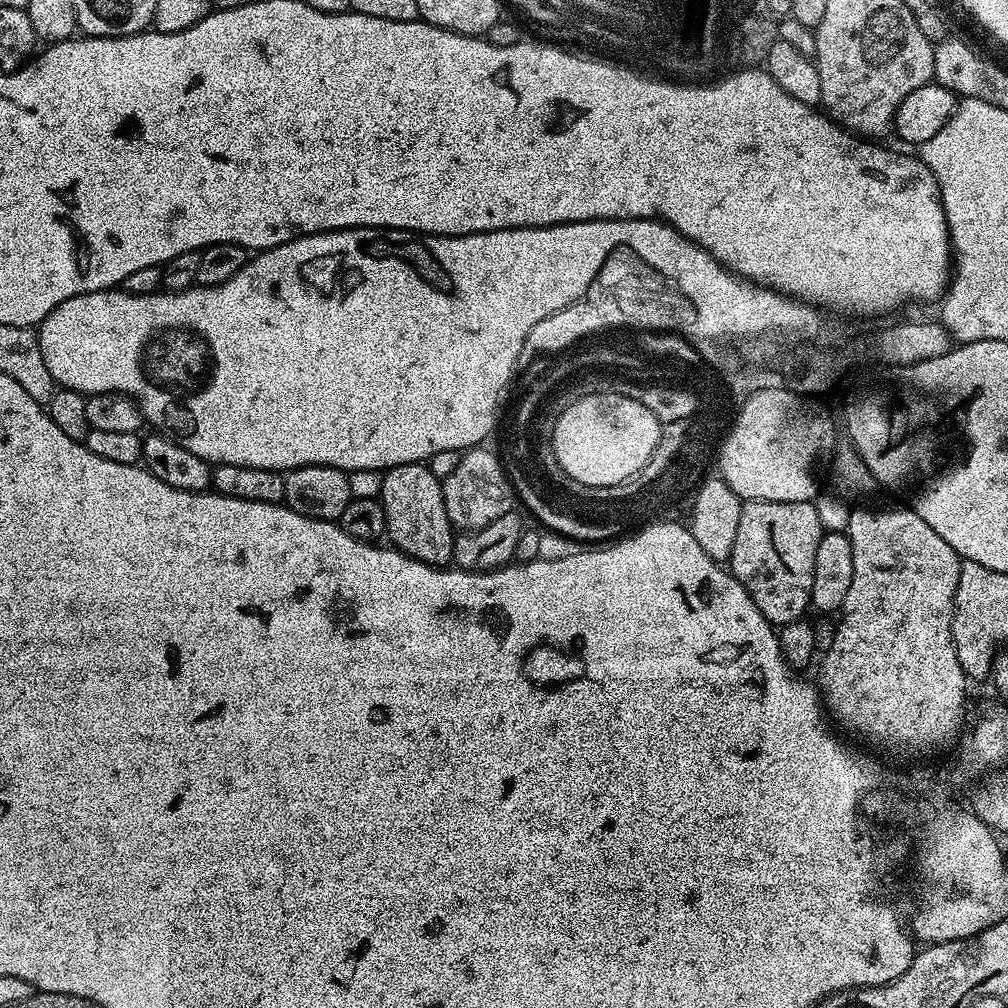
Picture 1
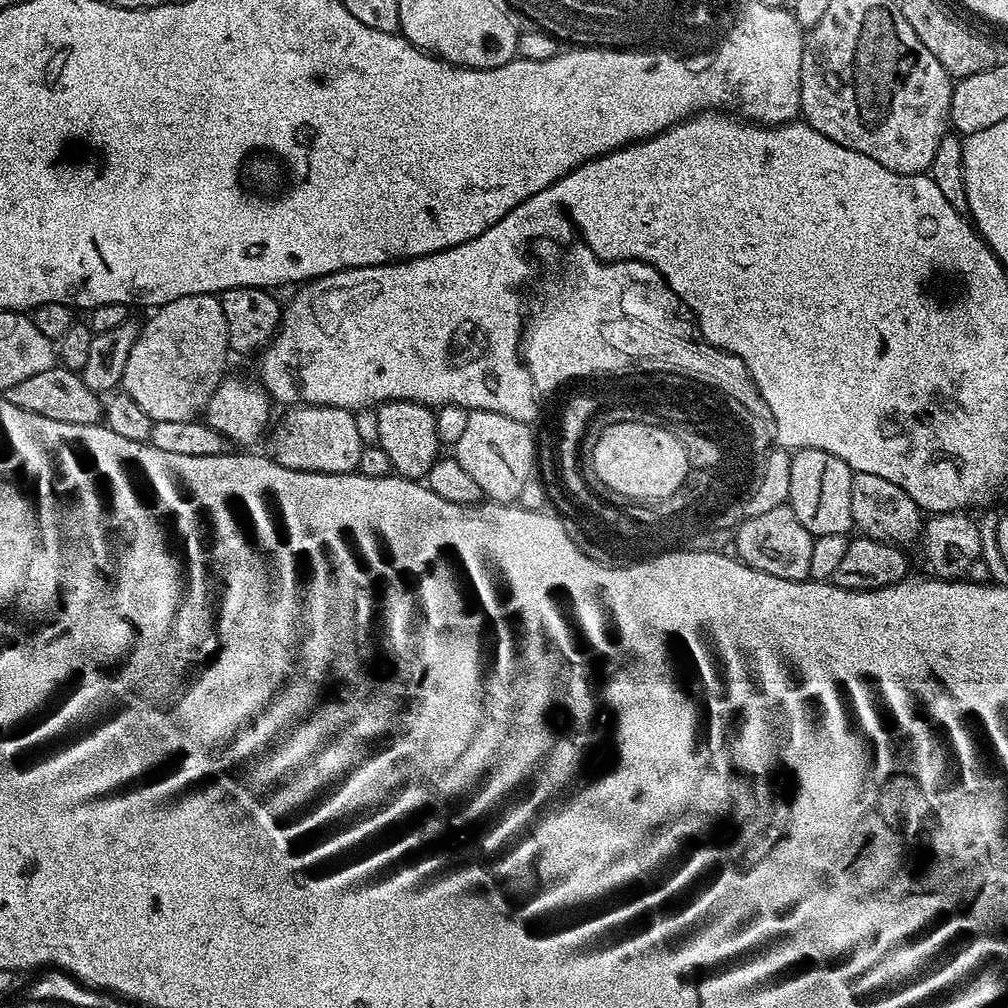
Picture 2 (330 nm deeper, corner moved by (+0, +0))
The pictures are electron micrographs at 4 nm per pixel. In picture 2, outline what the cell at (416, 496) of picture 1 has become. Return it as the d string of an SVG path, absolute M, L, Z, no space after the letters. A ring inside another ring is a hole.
M386 400L376 408L378 414L378 447L386 450L395 475L405 476L408 480L427 477L430 466L442 452L438 438L436 413L426 404L409 400Z

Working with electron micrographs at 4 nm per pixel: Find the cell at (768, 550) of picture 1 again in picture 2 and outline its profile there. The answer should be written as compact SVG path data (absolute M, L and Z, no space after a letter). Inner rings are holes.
M787 504L766 514L741 519L735 529L734 549L739 563L750 566L753 572L774 574L776 580L806 580L810 577L810 553L814 551L813 536L798 522L794 510Z

